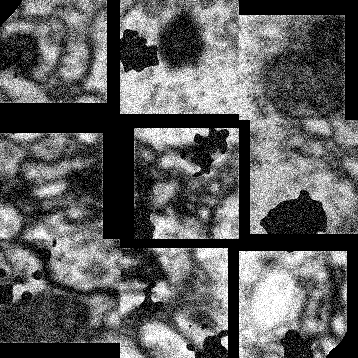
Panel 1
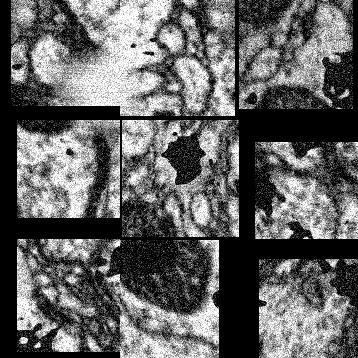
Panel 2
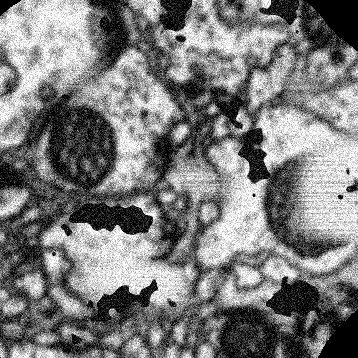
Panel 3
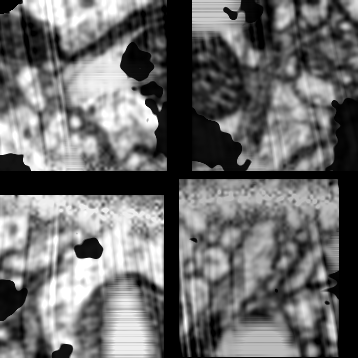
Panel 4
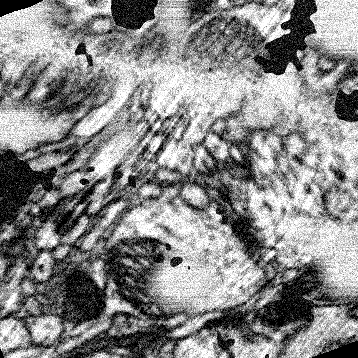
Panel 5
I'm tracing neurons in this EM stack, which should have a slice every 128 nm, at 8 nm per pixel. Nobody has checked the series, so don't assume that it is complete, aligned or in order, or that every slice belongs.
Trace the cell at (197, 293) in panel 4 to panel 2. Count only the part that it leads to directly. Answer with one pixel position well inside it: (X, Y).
(267, 63)

